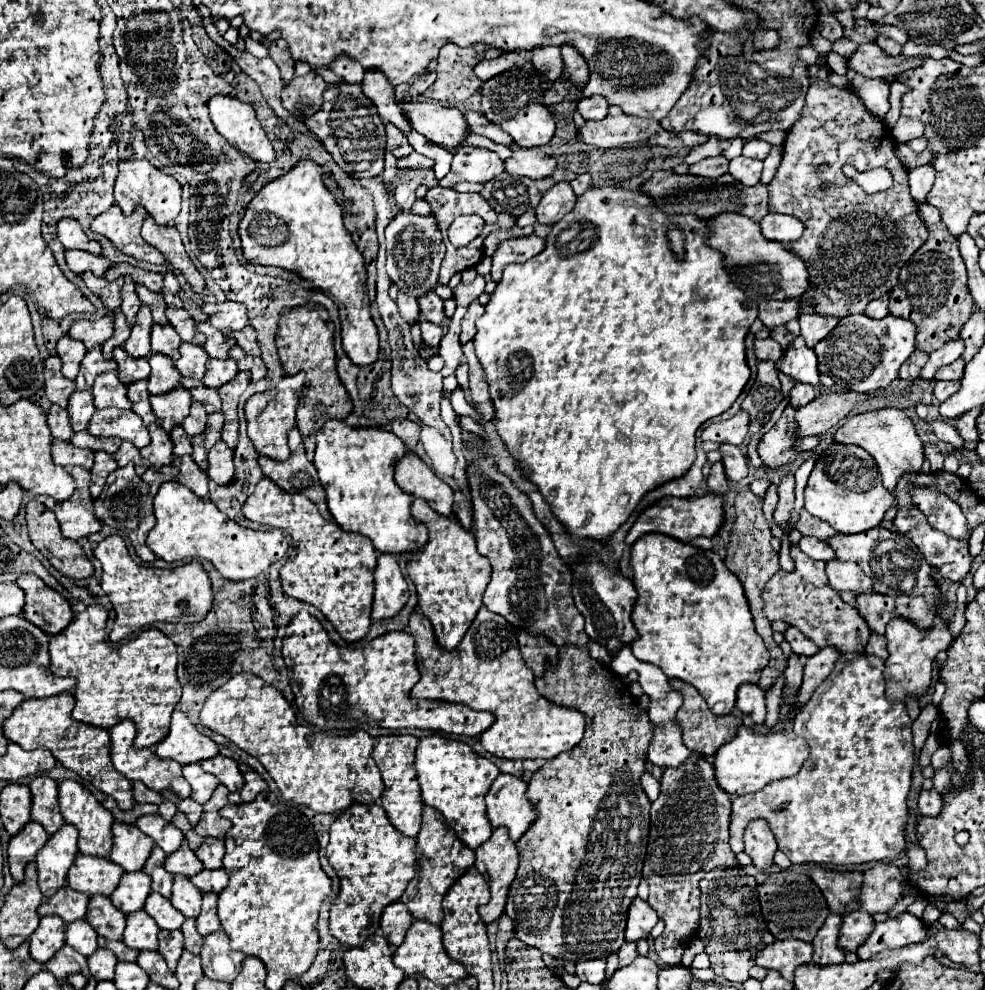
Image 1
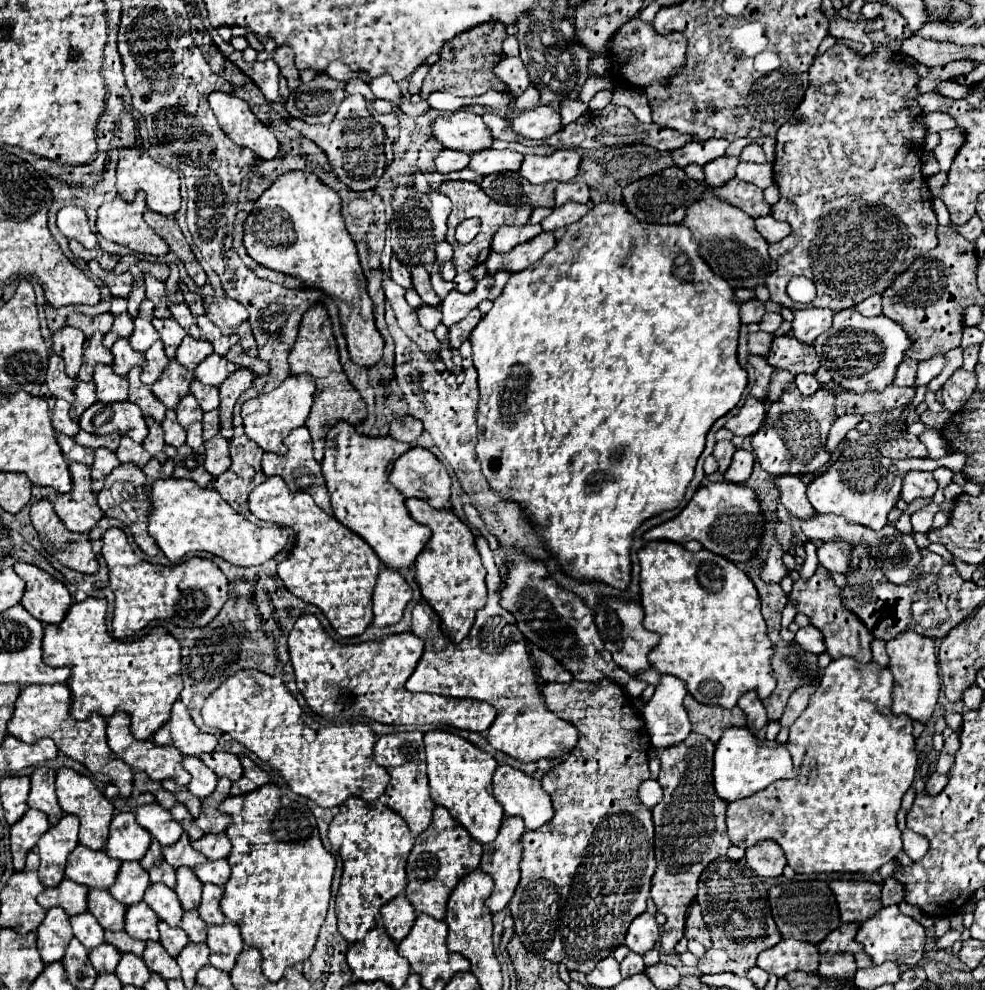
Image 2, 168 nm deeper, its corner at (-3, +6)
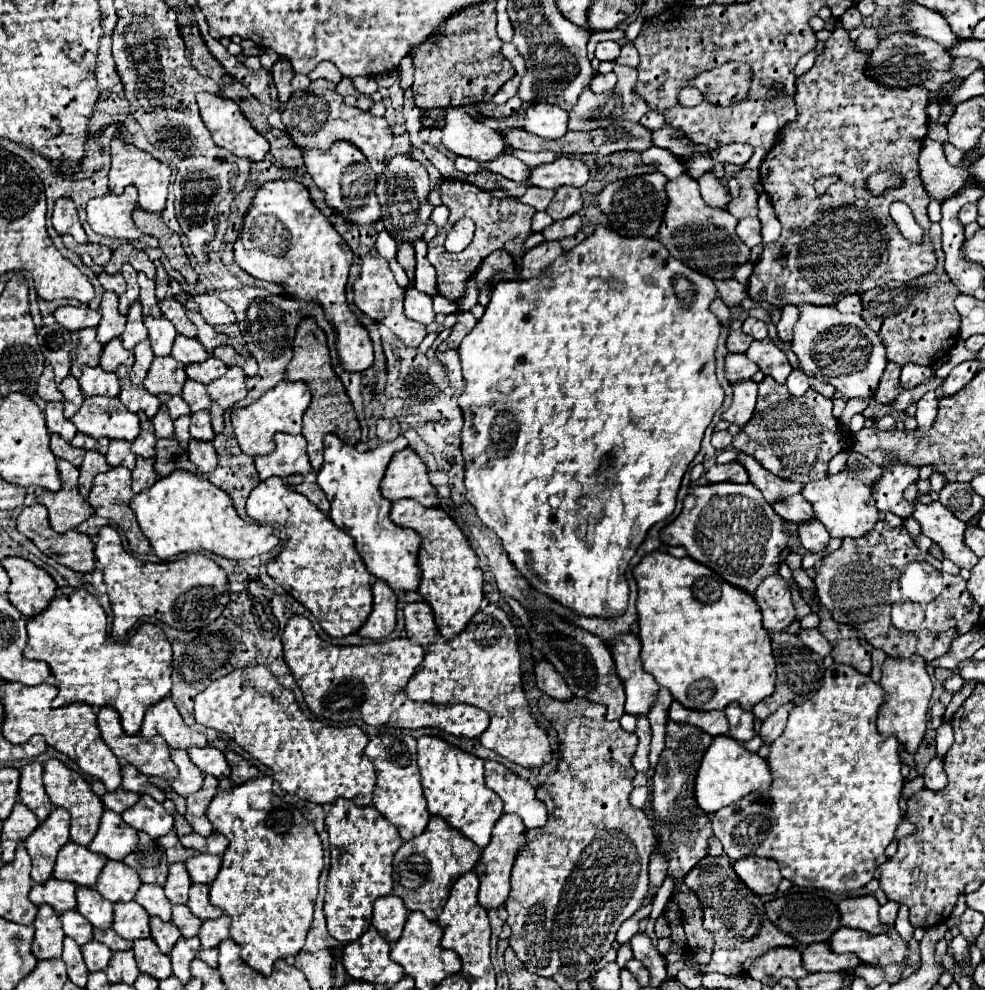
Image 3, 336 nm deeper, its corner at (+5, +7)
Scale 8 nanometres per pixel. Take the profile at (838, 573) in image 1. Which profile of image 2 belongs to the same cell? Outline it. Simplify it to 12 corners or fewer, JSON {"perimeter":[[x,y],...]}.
{"perimeter":[[824,542],[818,562],[828,572],[848,572],[850,546]]}

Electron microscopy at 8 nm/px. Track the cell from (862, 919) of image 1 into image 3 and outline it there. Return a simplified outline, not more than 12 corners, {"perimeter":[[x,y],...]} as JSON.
{"perimeter":[[828,941],[802,951],[810,973],[854,969],[854,953],[834,953]]}

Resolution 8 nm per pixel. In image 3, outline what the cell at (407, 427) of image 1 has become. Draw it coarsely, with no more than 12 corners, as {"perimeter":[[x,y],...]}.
{"perimeter":[[380,419],[376,433],[392,441],[402,433],[398,421]]}

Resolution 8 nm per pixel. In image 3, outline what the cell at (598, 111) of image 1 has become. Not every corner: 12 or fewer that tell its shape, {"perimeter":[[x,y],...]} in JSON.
{"perimeter":[[614,73],[598,75],[590,89],[606,93],[616,85]]}

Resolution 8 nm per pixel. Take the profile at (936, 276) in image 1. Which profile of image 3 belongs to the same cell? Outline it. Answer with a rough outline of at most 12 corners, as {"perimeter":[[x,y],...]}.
{"perimeter":[[938,265],[862,293],[888,361],[934,365],[958,341],[960,291]]}

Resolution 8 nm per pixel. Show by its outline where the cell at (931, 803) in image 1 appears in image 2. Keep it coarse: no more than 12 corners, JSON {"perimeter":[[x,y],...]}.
{"perimeter":[[932,772],[926,782],[928,794],[940,794],[948,784],[946,774]]}

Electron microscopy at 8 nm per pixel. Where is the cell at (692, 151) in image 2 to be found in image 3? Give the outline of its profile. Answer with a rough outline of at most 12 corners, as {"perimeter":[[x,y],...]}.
{"perimeter":[[652,147],[642,161],[654,165],[668,179],[686,173],[684,161],[672,151]]}

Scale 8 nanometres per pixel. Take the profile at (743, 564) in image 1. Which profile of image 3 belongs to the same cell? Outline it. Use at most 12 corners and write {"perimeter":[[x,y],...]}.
{"perimeter":[[768,631],[776,691],[754,705],[766,719],[780,705],[804,703],[824,677],[822,657],[796,635]]}

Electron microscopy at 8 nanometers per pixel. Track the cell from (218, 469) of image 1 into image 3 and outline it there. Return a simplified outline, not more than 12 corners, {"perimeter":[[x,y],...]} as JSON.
{"perimeter":[[190,439],[188,459],[210,475],[218,453],[208,441]]}

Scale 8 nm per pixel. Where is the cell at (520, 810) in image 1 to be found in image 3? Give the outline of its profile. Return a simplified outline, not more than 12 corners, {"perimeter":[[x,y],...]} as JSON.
{"perimeter":[[496,761],[486,785],[526,829],[546,825],[536,789]]}

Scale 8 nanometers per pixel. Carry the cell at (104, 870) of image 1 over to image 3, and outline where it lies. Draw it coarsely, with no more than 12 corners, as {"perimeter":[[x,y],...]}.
{"perimeter":[[70,841],[58,853],[54,877],[94,887],[104,855]]}

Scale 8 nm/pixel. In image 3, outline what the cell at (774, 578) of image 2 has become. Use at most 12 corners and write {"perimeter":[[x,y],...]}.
{"perimeter":[[764,577],[754,599],[766,629],[784,631],[796,619],[788,583]]}

